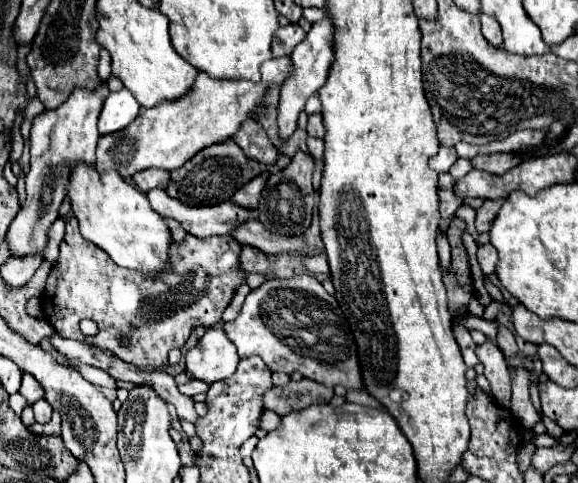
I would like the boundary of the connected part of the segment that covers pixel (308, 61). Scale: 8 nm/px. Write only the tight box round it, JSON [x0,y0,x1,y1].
[277,16,333,140]

